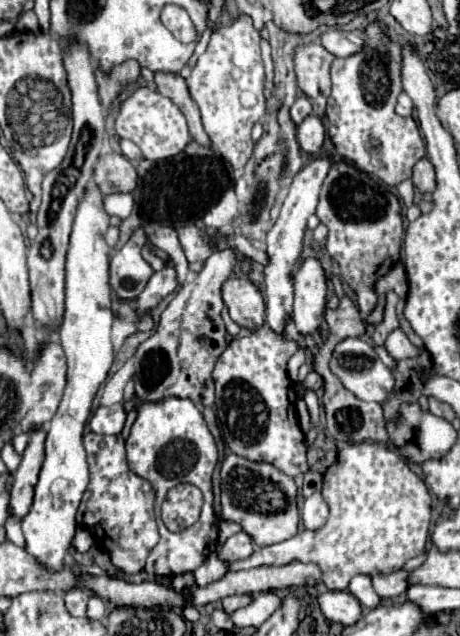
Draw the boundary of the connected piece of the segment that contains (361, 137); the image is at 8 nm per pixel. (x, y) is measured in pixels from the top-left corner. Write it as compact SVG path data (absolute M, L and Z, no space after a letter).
M377 22L369 24L363 50L349 58L335 58L331 70L333 92L327 100L329 134L335 152L389 186L397 186L411 178L415 162L425 156L425 144L415 120L401 118L395 112L395 100L401 92L399 54L401 46L391 38L385 38Z

